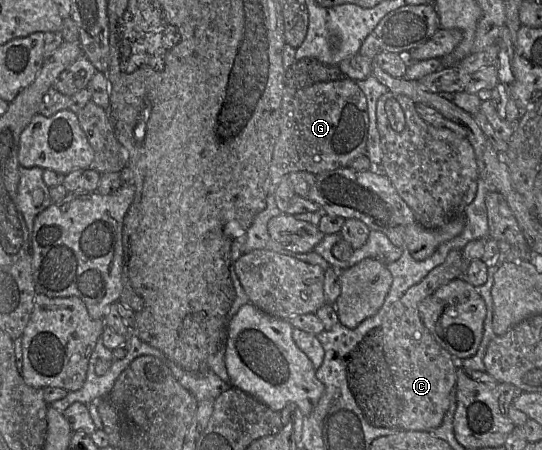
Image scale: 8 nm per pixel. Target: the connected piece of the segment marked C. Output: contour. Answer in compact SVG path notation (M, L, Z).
M452 249L448 252L443 263L432 269L420 282L408 288L405 293L390 306L382 320L380 328L384 334L384 351L386 361L392 372L397 393L401 400L399 426L403 430L430 432L441 425L451 405L452 394L456 387L459 364L458 361L435 340L426 328L420 316L419 305L439 287L454 279L463 278L463 275L462 252Z

